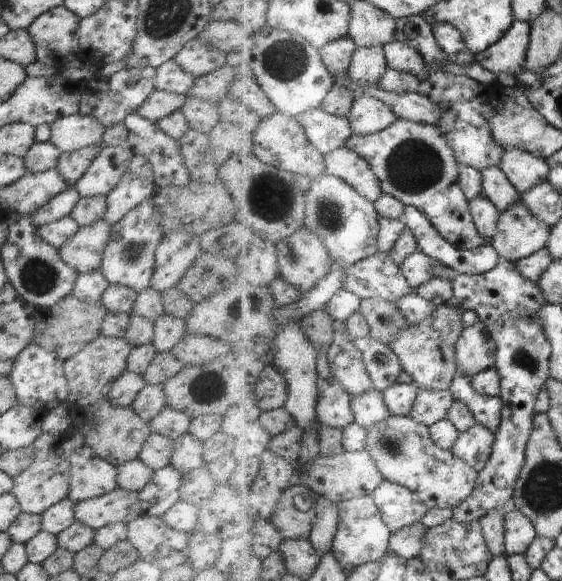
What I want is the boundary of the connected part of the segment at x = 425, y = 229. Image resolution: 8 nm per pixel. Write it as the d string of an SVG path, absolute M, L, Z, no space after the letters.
M407 207L405 215L400 220L406 226L408 225L416 234L418 244L420 245L420 252L431 256L431 258L438 261L441 265L454 269L457 274L483 275L493 271L493 268L496 268L501 263L502 257L491 244L477 249L461 250L451 242L448 242L440 234L440 230L436 228L436 225L416 207Z

